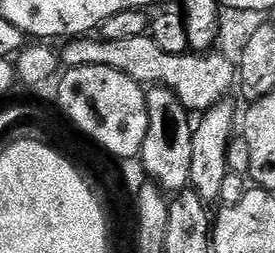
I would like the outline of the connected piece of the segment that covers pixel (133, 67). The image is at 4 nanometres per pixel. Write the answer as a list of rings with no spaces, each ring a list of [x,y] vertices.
[[[84,35],[72,37],[61,49],[61,61],[67,69],[77,67],[113,67],[113,71],[121,71],[121,75],[129,75],[139,85],[154,87],[164,85],[172,89],[181,99],[181,103],[188,111],[195,115],[202,115],[217,103],[228,100],[237,85],[237,69],[229,59],[223,57],[222,52],[192,52],[169,55],[153,43],[151,36],[137,39],[113,39],[105,41],[98,35]]]

